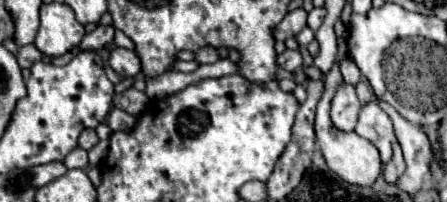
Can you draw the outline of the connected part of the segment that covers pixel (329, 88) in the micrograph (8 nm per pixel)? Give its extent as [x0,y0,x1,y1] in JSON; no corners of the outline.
[314,20,382,186]

